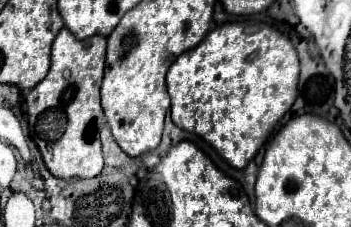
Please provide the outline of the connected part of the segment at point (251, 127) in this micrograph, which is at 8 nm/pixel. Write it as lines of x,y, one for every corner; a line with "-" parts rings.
234,21
212,29
204,41
182,53
168,69
166,87
172,99
172,121
176,127
200,135
232,167
244,169
258,149
268,141
278,121
290,111
298,97
300,61
292,41
278,29
258,21

